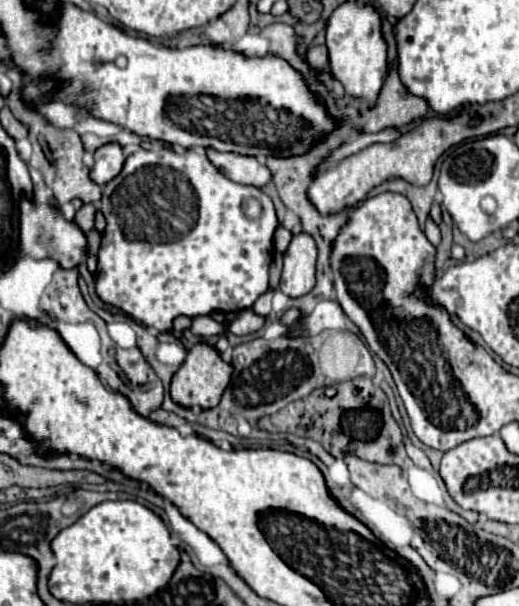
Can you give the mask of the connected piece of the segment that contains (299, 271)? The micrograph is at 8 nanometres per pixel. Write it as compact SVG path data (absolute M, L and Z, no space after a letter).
M305 232L293 236L291 244L283 254L283 272L279 290L291 298L299 298L311 292L315 286L315 260L317 260L315 240Z

